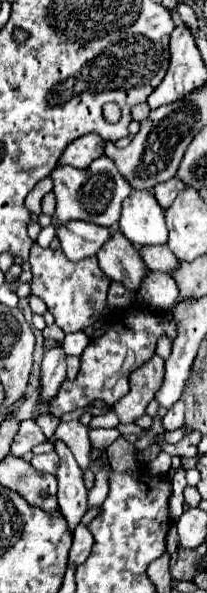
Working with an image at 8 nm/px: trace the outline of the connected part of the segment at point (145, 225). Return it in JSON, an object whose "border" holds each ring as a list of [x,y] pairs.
{"border":[[[145,190],[131,192],[123,200],[123,212],[119,220],[121,234],[135,246],[167,244],[167,226],[163,210],[155,196]]]}

